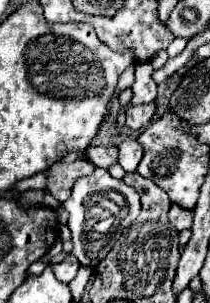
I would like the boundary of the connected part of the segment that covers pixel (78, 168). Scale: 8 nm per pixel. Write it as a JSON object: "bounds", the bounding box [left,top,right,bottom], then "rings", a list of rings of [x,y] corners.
{"bounds":[45,160,93,204],"rings":[[[75,160],[75,162],[55,162],[51,168],[45,170],[47,174],[47,190],[55,196],[55,200],[59,204],[63,204],[73,188],[73,182],[79,176],[91,174],[93,172],[93,164],[87,160]]]}

